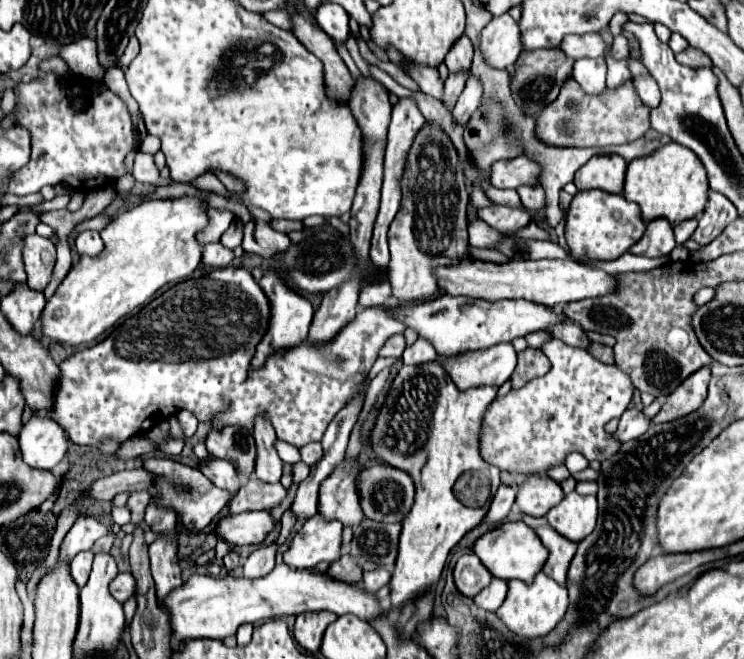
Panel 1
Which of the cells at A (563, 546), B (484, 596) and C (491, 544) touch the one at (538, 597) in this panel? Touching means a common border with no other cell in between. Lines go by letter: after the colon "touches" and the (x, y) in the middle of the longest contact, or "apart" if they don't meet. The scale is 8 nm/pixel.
A: touches (553, 579)
B: touches (505, 597)
C: touches (523, 581)

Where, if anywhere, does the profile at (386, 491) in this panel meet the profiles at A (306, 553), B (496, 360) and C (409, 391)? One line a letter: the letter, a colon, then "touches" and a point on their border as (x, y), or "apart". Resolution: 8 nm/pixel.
A: apart
B: apart
C: touches (412, 481)

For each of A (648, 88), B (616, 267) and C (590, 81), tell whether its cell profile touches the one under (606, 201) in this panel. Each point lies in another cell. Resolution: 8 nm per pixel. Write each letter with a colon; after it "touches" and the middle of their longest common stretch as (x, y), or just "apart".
A: apart
B: touches (607, 260)
C: apart

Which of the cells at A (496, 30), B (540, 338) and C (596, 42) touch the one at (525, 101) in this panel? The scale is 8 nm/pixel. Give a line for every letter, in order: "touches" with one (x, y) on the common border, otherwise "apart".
A: touches (515, 60)
B: apart
C: touches (565, 54)

